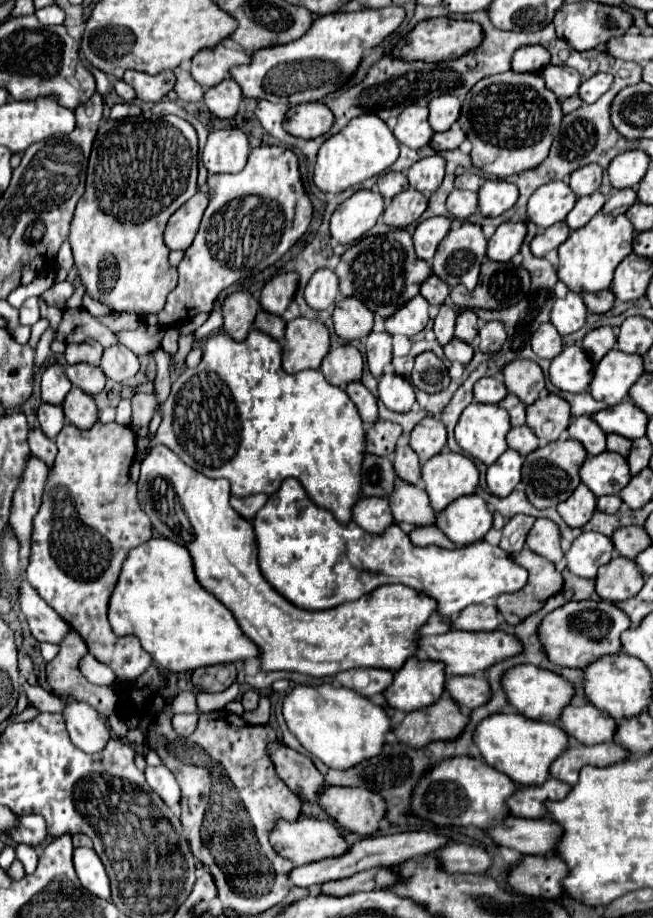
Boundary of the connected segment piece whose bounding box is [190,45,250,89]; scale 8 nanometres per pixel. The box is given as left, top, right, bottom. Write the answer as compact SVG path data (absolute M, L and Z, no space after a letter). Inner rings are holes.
M218 45L216 49L204 49L192 59L192 77L204 87L210 89L224 81L230 75L230 69L236 65L248 65L250 55L242 49L228 49Z

